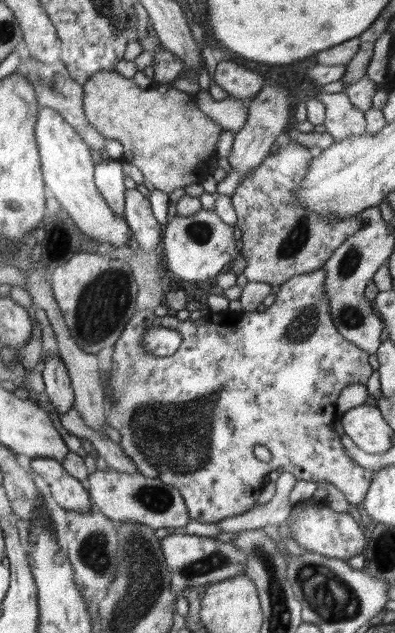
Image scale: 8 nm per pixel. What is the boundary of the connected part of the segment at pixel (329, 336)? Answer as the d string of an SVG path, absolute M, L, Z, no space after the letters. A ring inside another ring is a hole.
M325 268L307 275L293 276L290 280L281 284L275 303L269 306L269 308L265 308L265 311L260 312L223 313L219 311L215 313L205 311L202 317L193 322L190 318L181 321L173 315L159 317L153 314L151 310L139 310L137 314L134 314L129 319L119 340L114 344L113 364L111 364L111 371L107 374L108 378L105 380L106 390L112 400L111 410L109 410L109 414L106 416L106 423L109 426L113 426L115 430L119 430L121 435L120 447L135 463L139 474L147 478L157 478L162 483L170 484L177 488L187 506L190 520L213 523L253 509L272 470L290 472L299 480L310 480L311 482L326 481L337 487L337 490L340 490L344 494L348 503L358 506L364 502L374 473L359 466L346 454L345 448L342 447L340 441L340 435L332 429L332 426L335 420L338 419L335 404L343 388L348 384L367 384L367 381L371 379L373 368L369 364L370 354L359 348L356 344L349 342L335 328L335 324L331 320L331 313L329 313L329 299L325 295L325 278L327 278ZM154 324L179 331L179 334L182 336L182 343L178 348L178 352L175 352L171 356L158 357L153 356L153 353L148 353L144 349L142 342L144 342L145 331ZM257 444L265 446L271 452L272 458L268 463L262 462L255 457L253 448Z

